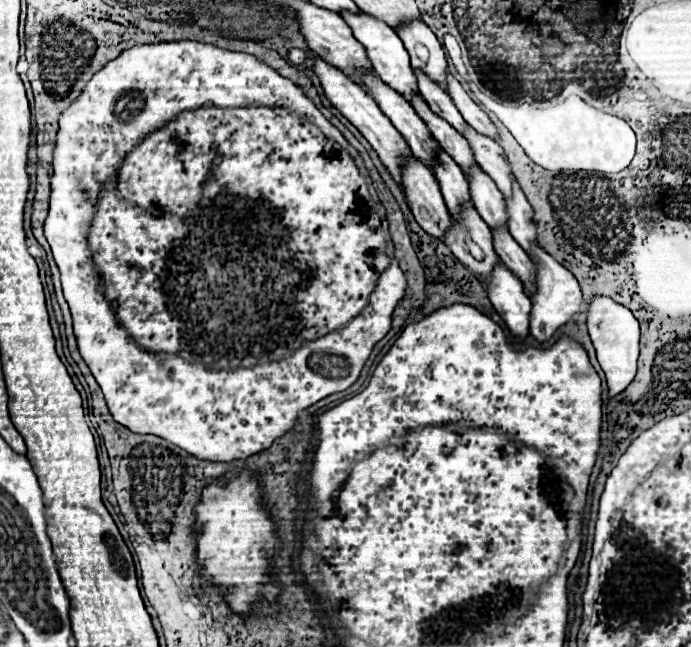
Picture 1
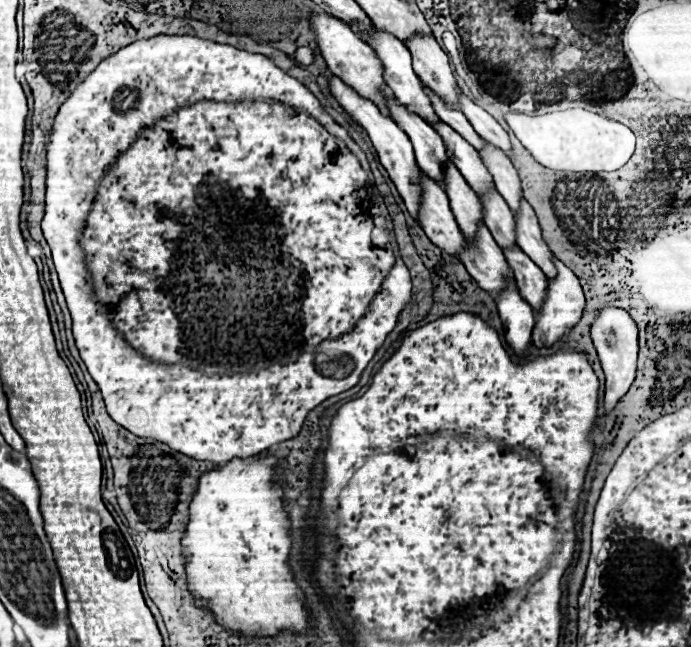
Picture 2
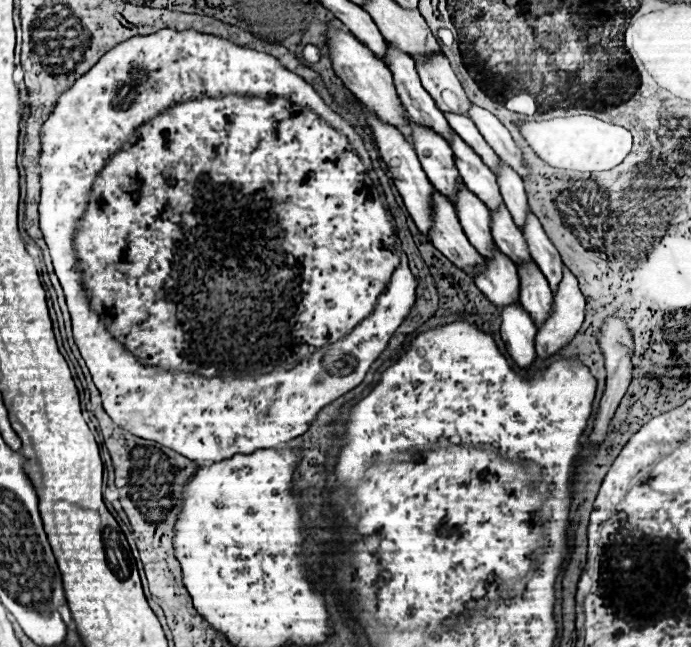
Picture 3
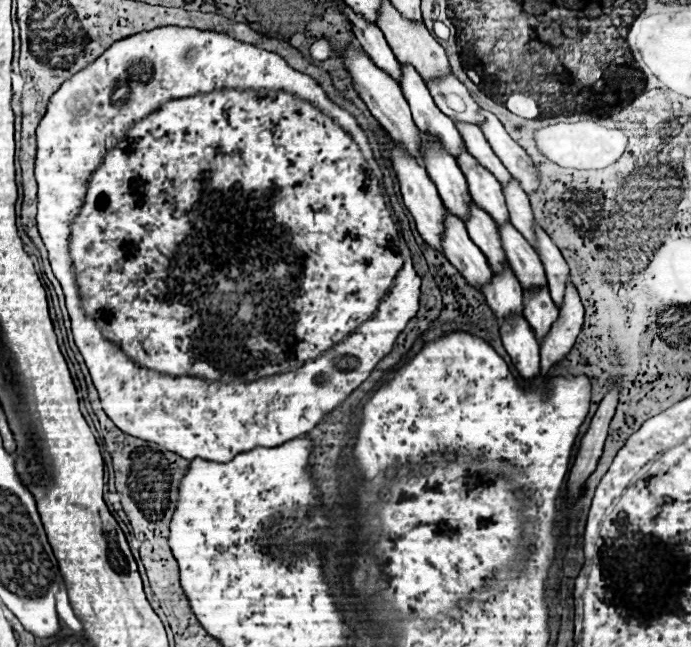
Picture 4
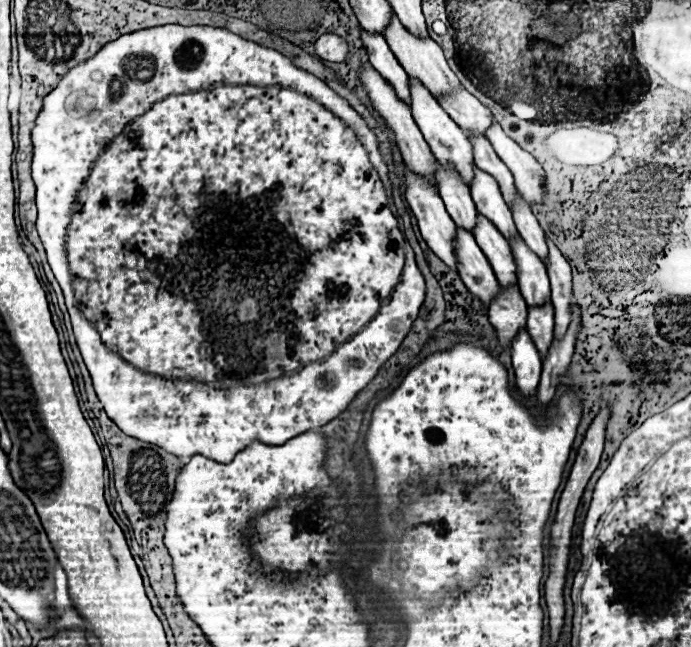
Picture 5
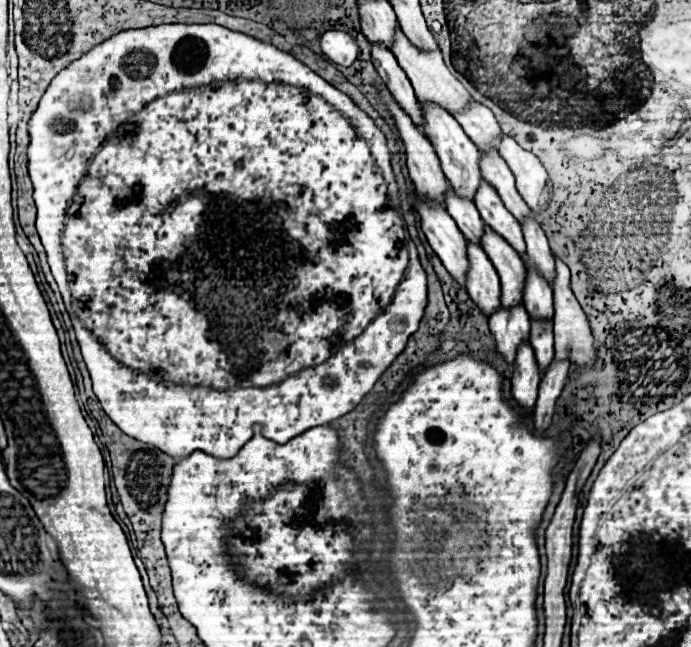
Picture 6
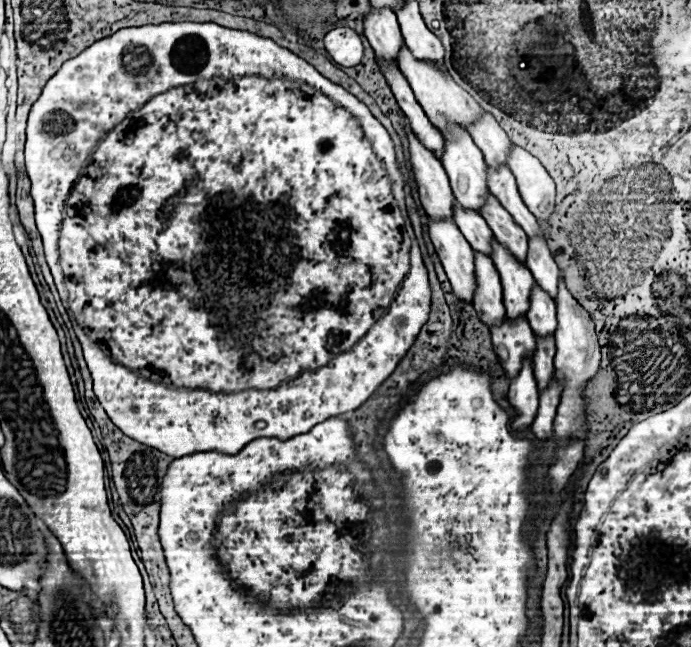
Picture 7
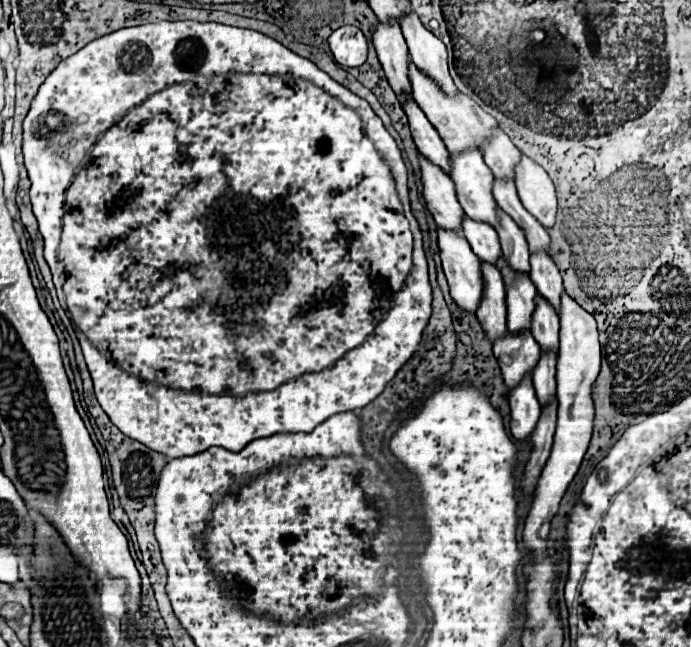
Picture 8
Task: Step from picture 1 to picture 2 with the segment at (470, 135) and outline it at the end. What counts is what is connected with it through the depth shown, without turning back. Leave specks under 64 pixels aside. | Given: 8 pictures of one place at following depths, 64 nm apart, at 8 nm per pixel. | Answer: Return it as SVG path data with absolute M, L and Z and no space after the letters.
M484 142L482 150L478 154L480 154L482 164L488 168L488 172L494 178L496 190L506 198L506 202L512 210L518 210L522 188L520 188L518 172L514 170L510 158L506 154L502 154L502 150L492 146L490 142Z

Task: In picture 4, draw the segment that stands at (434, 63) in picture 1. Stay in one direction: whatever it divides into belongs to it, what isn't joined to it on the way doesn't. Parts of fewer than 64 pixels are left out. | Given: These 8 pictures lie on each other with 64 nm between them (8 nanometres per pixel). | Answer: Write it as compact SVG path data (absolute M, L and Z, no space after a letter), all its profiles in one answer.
M448 74L444 78L426 80L426 86L436 102L436 106L450 118L462 120L462 122L474 122L480 124L482 118L478 118L480 106L474 102L474 98L468 94L466 86L454 76Z

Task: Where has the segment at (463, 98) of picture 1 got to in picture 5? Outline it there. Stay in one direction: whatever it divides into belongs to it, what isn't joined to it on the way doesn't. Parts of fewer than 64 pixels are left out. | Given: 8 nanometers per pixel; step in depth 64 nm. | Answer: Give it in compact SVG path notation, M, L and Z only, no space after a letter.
M494 120L492 126L486 130L486 138L490 140L492 148L496 154L502 158L502 162L510 168L514 174L516 190L530 202L540 202L542 200L542 186L544 186L544 170L542 166L534 160L532 154L522 150L512 138L508 138L500 124Z

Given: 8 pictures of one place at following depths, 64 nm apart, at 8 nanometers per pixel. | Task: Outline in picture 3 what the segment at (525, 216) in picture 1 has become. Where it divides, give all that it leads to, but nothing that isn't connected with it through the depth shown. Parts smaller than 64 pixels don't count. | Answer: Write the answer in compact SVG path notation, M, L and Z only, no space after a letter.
M528 212L528 216L526 216L522 236L526 240L526 248L532 256L532 260L544 272L544 276L550 282L550 288L554 290L554 286L558 286L558 278L562 278L562 260L560 260L558 252L554 250L554 246L550 244L550 240L546 238L538 218L532 212Z

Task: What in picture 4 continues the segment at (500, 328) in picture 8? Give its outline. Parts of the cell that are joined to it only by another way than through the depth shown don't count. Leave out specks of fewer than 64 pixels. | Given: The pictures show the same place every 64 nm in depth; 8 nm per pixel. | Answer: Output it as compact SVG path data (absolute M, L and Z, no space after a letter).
M446 210L444 214L444 234L442 234L444 256L458 268L458 272L474 286L480 288L492 270L486 256L470 240L464 222Z

